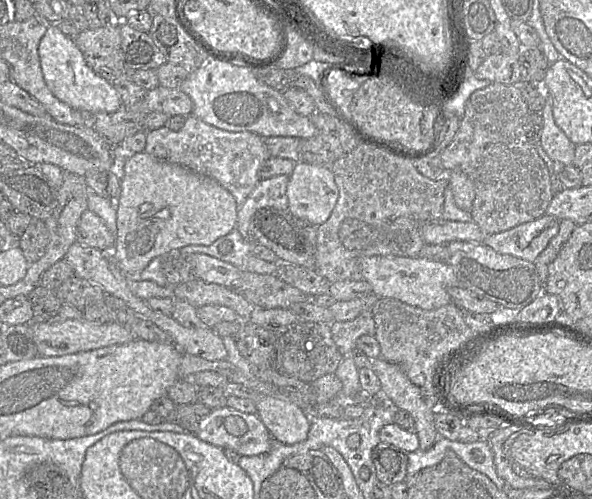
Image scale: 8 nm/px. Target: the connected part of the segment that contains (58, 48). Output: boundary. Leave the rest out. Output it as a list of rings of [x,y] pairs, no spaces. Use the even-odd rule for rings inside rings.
[[[51,24],[51,26],[47,29],[39,43],[38,53],[44,81],[49,90],[60,101],[66,103],[73,109],[82,111],[83,113],[87,114],[89,122],[89,116],[98,113],[113,113],[122,108],[122,101],[114,86],[96,74],[89,67],[75,41],[63,34],[57,25]]]

